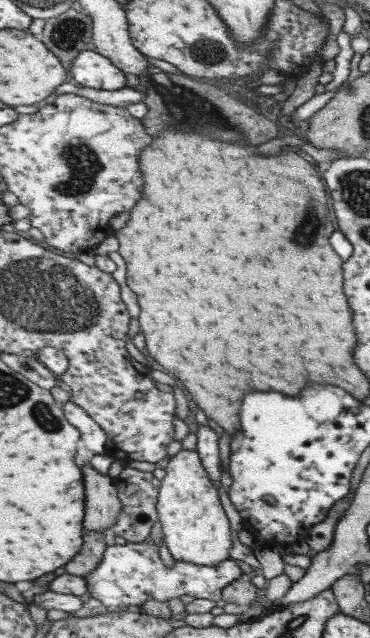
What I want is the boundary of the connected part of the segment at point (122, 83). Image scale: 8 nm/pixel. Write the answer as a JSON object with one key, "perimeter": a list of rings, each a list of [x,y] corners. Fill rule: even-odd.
{"perimeter":[[[85,50],[71,70],[72,81],[82,87],[100,90],[122,90],[127,87],[127,74],[99,51]]]}

